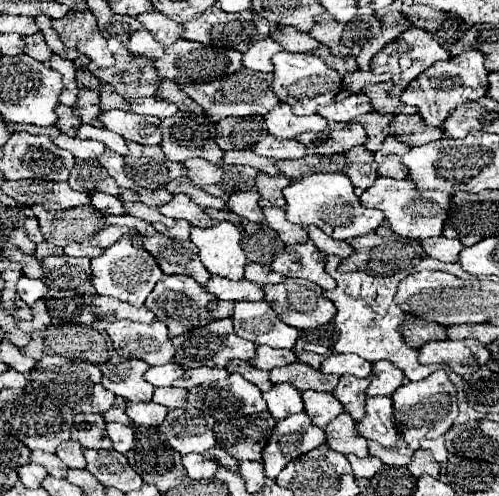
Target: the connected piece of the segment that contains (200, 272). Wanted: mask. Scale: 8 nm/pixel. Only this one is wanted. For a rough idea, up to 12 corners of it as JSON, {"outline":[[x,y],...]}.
{"outline":[[165,235],[143,247],[167,275],[189,275],[201,285],[211,273],[191,241]]}

